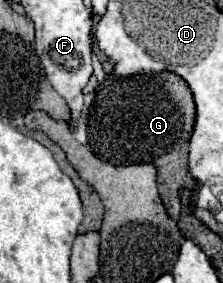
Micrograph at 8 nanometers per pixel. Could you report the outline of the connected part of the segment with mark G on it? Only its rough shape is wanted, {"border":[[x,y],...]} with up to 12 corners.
{"border":[[174,72],[106,74],[88,144],[112,164],[152,162],[180,214],[192,90]]}

